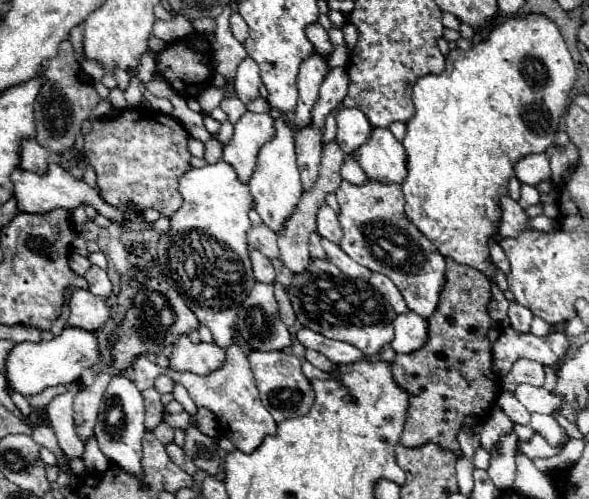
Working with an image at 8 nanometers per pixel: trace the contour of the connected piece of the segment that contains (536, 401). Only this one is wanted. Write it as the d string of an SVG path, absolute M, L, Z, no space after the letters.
M523 384L521 388L515 388L513 396L519 402L525 402L525 408L529 412L541 412L541 414L549 414L563 404L559 394L555 394L551 390L545 390L545 388L529 386L529 384Z

